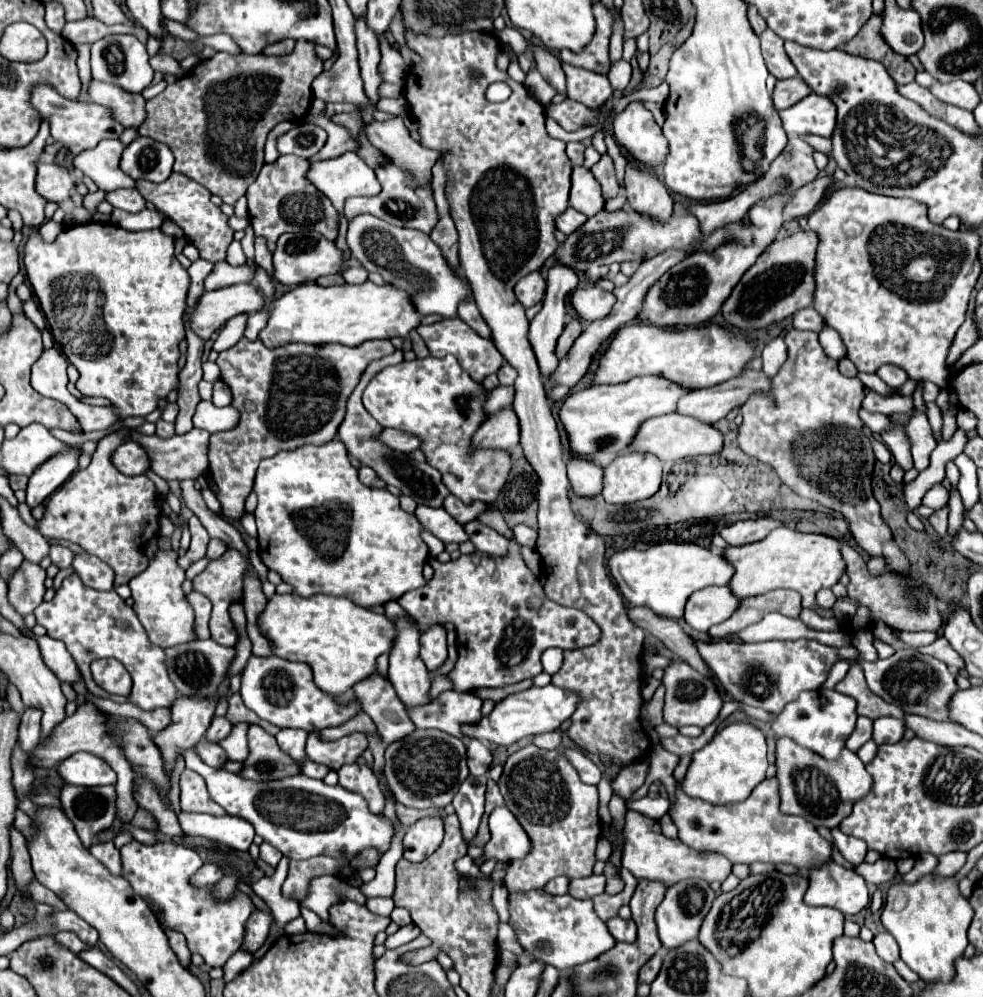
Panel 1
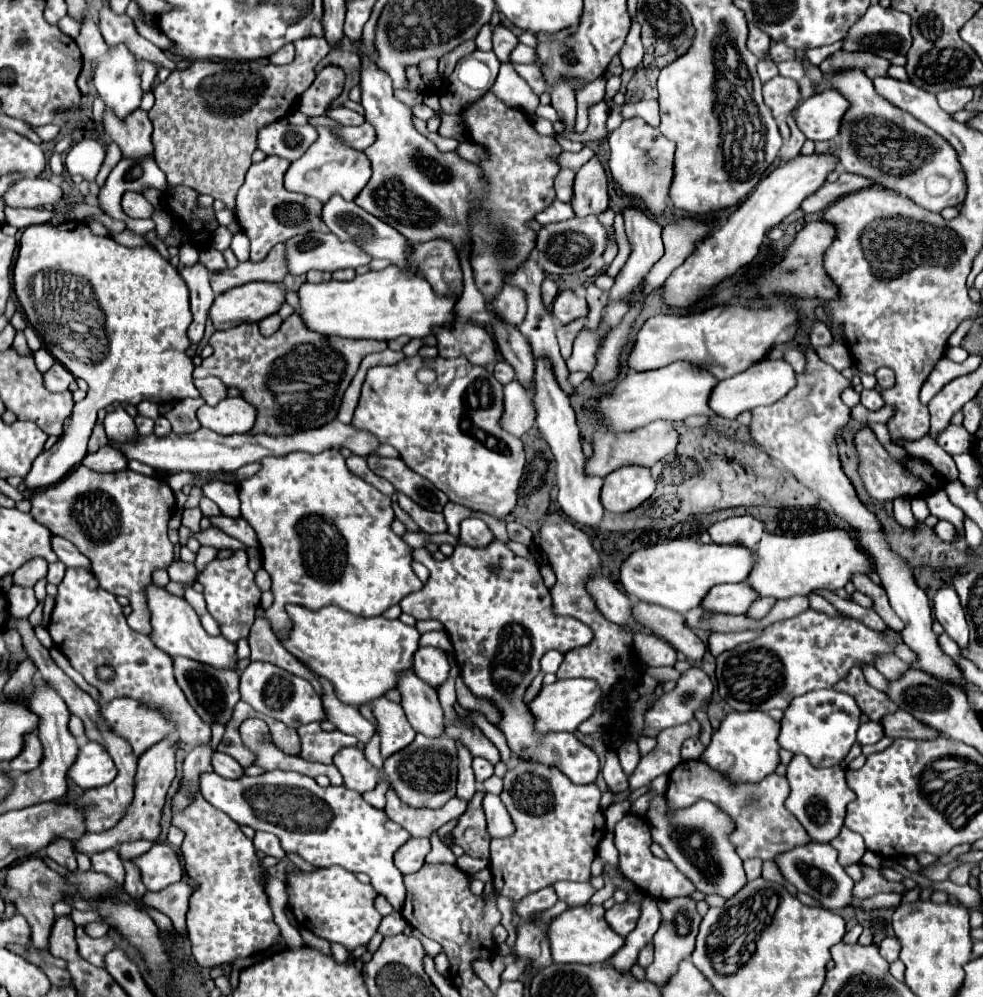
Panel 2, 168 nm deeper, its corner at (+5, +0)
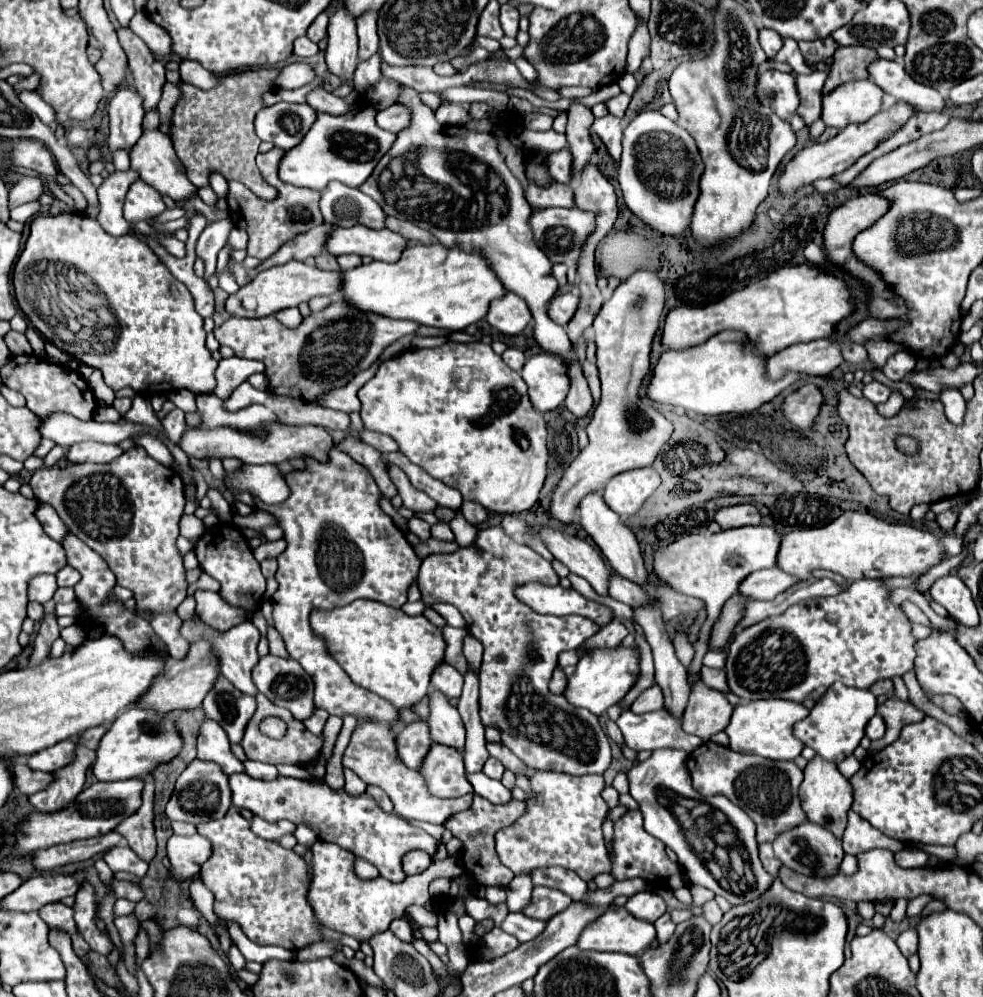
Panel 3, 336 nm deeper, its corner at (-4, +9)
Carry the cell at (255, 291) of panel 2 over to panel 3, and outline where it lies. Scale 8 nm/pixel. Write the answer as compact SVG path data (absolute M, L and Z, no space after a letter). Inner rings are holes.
M288 261L286 265L260 271L250 285L238 289L234 295L228 297L226 309L238 317L266 317L288 307L298 307L300 303L310 301L316 295L336 295L340 291L342 271L322 271L302 261Z

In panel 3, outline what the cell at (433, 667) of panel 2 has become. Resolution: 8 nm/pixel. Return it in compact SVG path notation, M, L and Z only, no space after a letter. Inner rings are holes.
M442 663L432 675L432 687L444 693L448 699L458 699L462 693L464 677L448 663Z

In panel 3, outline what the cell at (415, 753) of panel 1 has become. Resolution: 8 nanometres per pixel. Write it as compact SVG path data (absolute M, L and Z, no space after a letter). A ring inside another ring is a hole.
M434 743L420 773L436 797L462 797L472 793L472 785L464 775L462 753L452 747Z

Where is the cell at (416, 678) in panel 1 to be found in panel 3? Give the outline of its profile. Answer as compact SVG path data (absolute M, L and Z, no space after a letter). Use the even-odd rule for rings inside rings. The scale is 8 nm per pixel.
M430 689L428 697L430 697L428 725L430 725L432 741L462 751L462 745L466 741L466 729L458 715L458 709L450 705L448 699L436 689Z

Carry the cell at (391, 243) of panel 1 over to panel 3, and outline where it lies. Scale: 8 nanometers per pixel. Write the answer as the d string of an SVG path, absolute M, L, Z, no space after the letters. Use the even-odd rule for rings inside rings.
M330 181L330 185L324 189L320 197L320 211L324 223L338 227L362 223L370 229L382 229L386 217L374 199L364 195L360 189L342 185L340 181Z

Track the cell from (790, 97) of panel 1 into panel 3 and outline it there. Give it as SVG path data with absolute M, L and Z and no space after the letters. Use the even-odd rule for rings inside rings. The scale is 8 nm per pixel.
M768 69L758 77L756 93L758 101L762 101L762 105L770 107L782 119L790 119L790 115L796 113L800 103L794 75L780 73L776 69Z

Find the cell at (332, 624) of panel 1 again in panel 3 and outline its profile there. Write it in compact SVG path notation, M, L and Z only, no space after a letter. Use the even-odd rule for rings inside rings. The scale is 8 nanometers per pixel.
M358 599L346 607L336 607L332 611L312 611L310 623L312 623L314 633L326 639L332 657L340 663L340 667L350 675L350 679L356 685L376 693L382 699L388 699L396 707L412 709L414 705L418 705L428 693L430 677L434 669L440 663L444 663L446 641L444 641L442 629L432 625L424 615L410 617L402 609L394 609L378 601Z

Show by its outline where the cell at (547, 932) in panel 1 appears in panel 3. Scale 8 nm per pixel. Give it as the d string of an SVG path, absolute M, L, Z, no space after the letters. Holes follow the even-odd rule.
M610 905L608 911L590 923L578 941L580 949L594 951L620 951L628 955L640 955L656 939L652 923L636 919L624 907Z

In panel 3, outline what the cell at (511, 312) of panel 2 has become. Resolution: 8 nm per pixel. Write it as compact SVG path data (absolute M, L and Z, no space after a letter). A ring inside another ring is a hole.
M506 293L502 299L490 303L486 321L504 335L518 335L532 321L532 313L522 297L516 293Z

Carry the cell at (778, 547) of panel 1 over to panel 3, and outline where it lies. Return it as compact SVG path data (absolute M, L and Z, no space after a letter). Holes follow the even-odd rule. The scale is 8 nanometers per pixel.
M844 511L826 527L808 527L784 535L778 553L778 567L802 581L808 579L814 569L828 569L840 573L846 581L856 581L864 577L920 577L944 559L944 545L932 531L924 531L916 525L888 523L872 513Z

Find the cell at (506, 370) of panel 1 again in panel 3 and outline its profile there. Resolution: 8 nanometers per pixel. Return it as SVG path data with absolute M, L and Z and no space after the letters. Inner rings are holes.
M508 347L504 353L502 353L502 359L504 363L514 369L514 371L520 371L522 365L524 365L524 353L520 349L514 349L514 347Z

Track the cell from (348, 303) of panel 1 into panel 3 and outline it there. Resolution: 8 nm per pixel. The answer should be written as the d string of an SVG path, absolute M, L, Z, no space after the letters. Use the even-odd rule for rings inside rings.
M412 245L400 261L372 261L344 273L342 297L360 309L380 313L394 319L410 319L420 325L464 331L488 313L490 301L504 297L506 287L490 267L488 259L478 251L462 251L458 245Z

